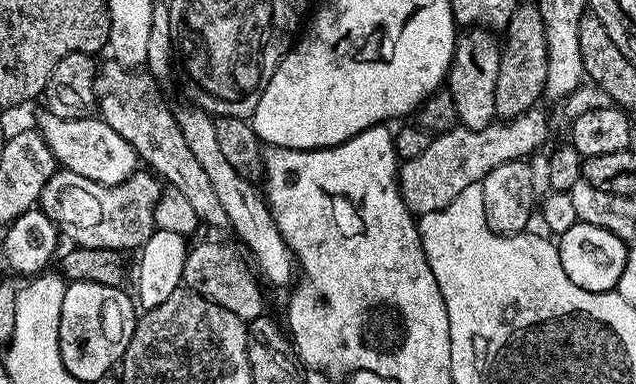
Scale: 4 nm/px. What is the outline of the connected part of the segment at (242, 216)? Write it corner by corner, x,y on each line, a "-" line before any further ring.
185,106
174,111
176,121
180,125
180,133
184,133
184,142
187,143
188,149
192,149
208,181
212,181
216,198
219,199
220,205
224,205
224,213
228,213
229,230
235,231
239,239
237,242
247,252
250,250
254,254
254,259
262,270
261,278
263,280
266,278
268,282
275,283
278,287
284,286
293,275
296,275
296,260
272,217
263,192
259,188
257,191
254,188
257,186
251,180
240,177
240,173
236,173
236,169
232,169
232,165
224,158
224,152
220,150
220,144
216,138
215,116
203,111
200,107

